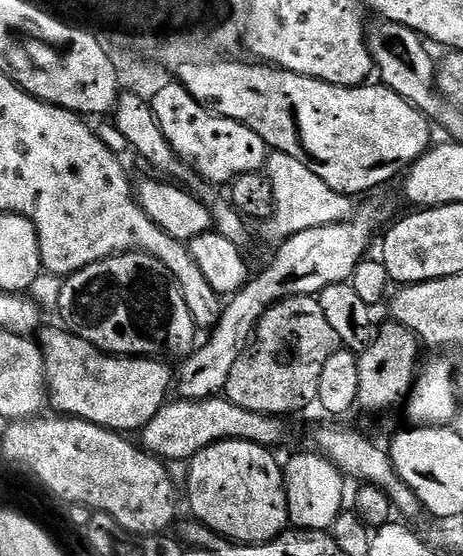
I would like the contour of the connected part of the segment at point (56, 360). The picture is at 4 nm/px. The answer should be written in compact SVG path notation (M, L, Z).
M43 326L40 331L40 346L42 361L46 366L46 385L48 399L51 404L59 407L61 414L66 417L83 419L89 423L100 425L109 431L119 433L141 432L152 421L152 417L160 412L172 395L172 384L176 375L170 372L169 362L158 357L127 357L125 355L112 355L94 347L79 335L63 329L61 326Z

